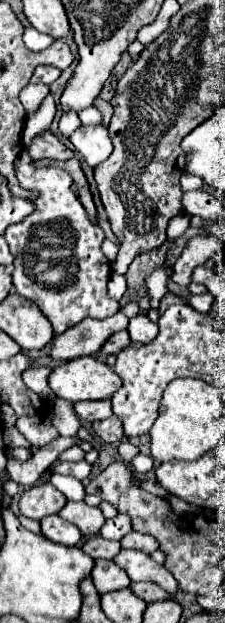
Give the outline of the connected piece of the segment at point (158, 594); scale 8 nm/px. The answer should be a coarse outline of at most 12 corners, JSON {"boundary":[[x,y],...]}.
{"boundary":[[153,582],[131,584],[145,602],[173,600],[169,592]]}

